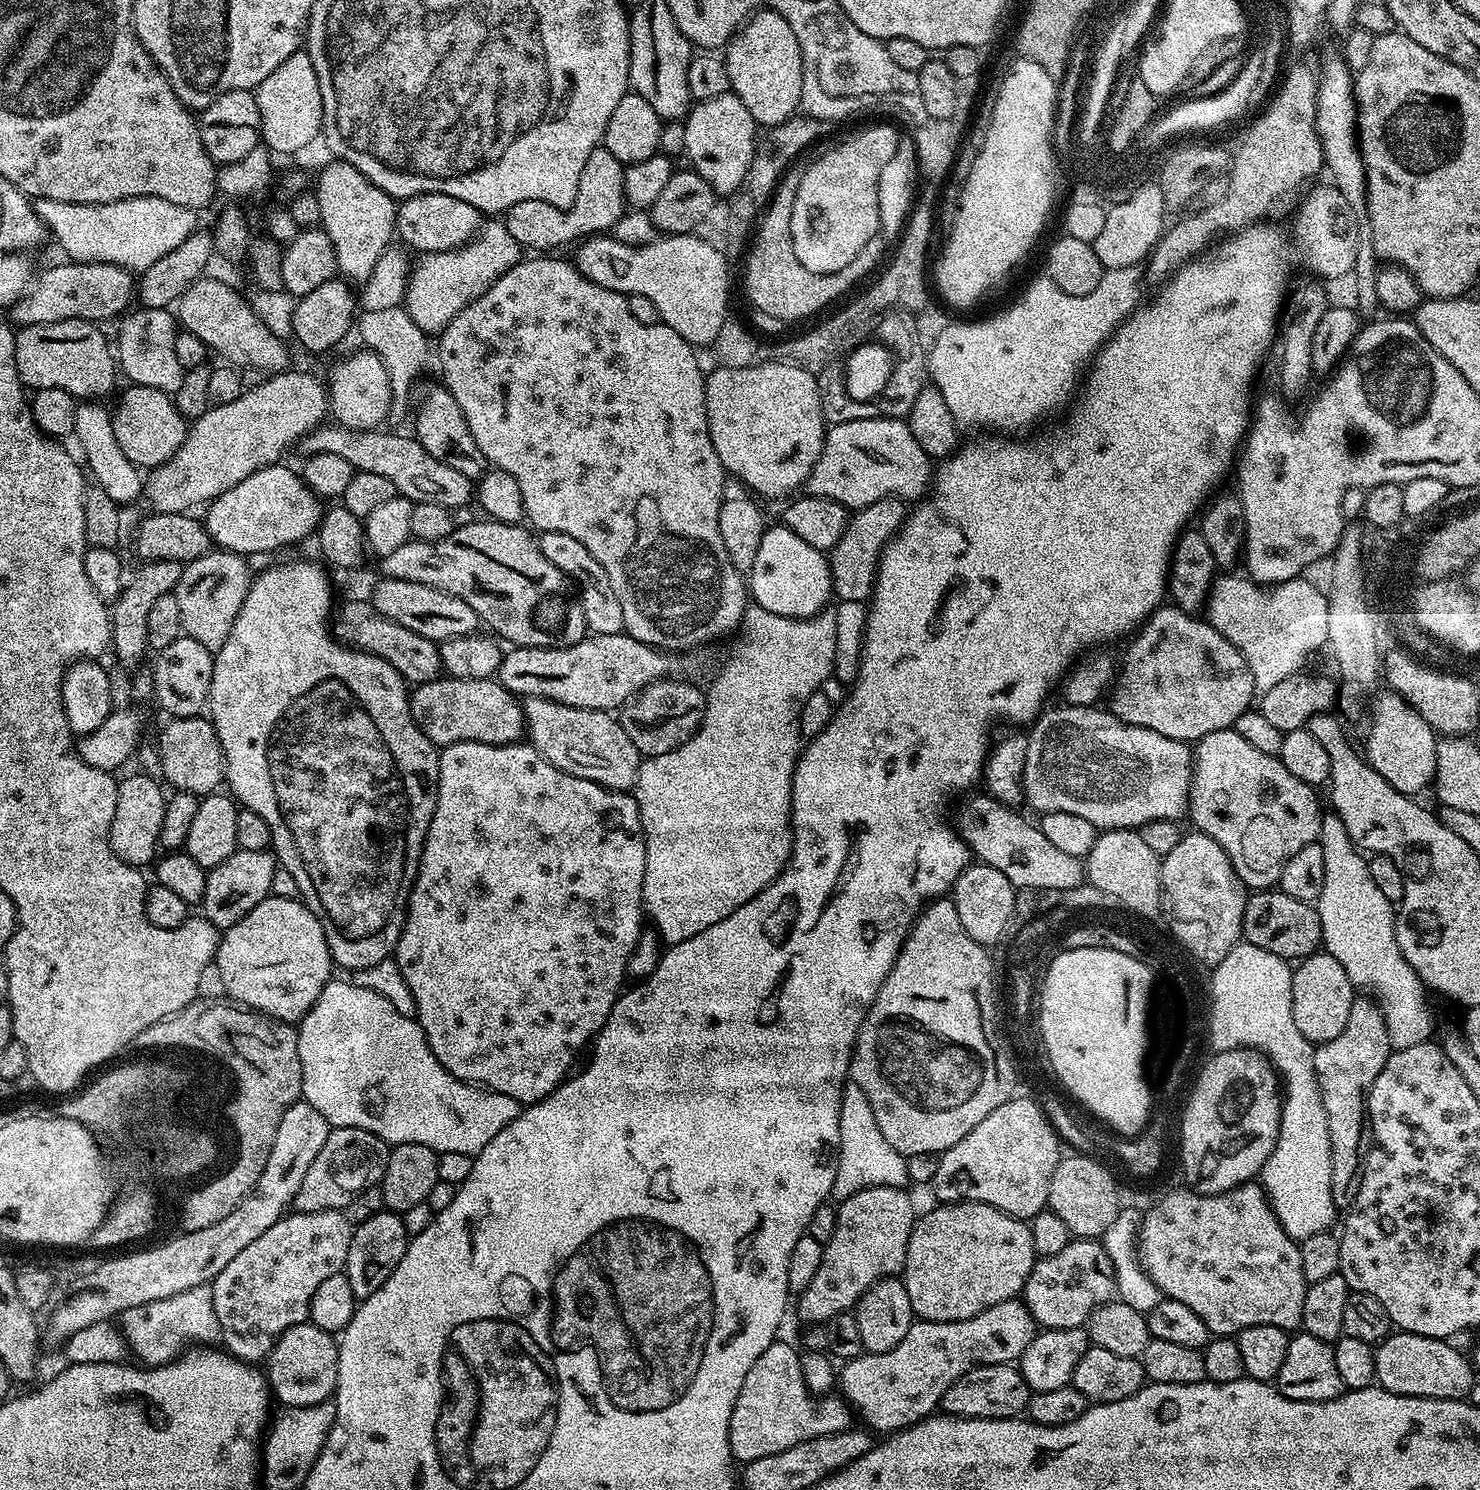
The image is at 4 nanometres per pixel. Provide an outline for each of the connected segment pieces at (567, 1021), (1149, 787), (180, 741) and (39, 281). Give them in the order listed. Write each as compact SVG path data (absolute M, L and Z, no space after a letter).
M462 742L449 744L440 752L440 765L438 766L438 790L436 791L436 805L432 821L428 827L428 833L424 839L424 849L420 855L420 865L416 871L416 881L412 883L412 892L408 896L408 911L404 914L404 925L402 934L396 943L394 959L398 970L402 972L402 978L406 978L406 986L410 986L410 994L414 994L416 1003L415 1019L420 1022L420 1029L428 1040L430 1050L434 1058L451 1076L457 1076L462 1081L477 1086L483 1086L494 1092L501 1092L510 1098L514 1098L521 1106L537 1104L540 1100L547 1098L555 1088L559 1088L569 1075L568 1067L572 1064L572 1056L576 1056L602 1030L610 1010L616 1005L622 989L625 987L624 980L628 976L628 963L632 957L632 951L640 940L642 925L645 923L646 913L644 910L644 895L642 894L642 882L646 874L646 842L644 831L640 821L640 811L635 795L626 792L612 792L601 784L590 782L586 778L574 778L574 774L566 774L560 768L555 768L531 743L517 742L515 744L483 744L482 742Z
M1064 704L1060 708L1049 707L1040 713L1031 725L1027 733L1028 745L1026 746L1026 770L1024 771L1024 798L1027 807L1037 808L1037 813L1065 812L1066 814L1079 814L1094 822L1097 830L1109 828L1130 828L1138 830L1143 824L1149 824L1154 820L1179 821L1188 811L1188 792L1192 789L1192 761L1194 752L1183 740L1168 738L1163 734L1155 733L1154 730L1142 726L1123 724L1109 710L1100 706L1078 706L1077 704Z
M181 716L167 721L164 733L158 739L162 767L165 770L164 780L172 783L177 792L189 792L197 798L215 793L216 788L225 783L224 755L218 742L211 719L199 716Z
M63 263L46 269L41 276L39 273L24 296L12 305L10 316L17 325L53 324L63 320L101 322L129 311L128 303L134 300L134 276L127 268L113 264Z

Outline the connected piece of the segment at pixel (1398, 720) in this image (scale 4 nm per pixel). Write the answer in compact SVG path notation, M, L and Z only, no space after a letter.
M1384 690L1374 700L1370 704L1372 721L1368 724L1368 737L1364 740L1364 748L1362 746L1366 762L1378 770L1394 790L1413 798L1419 797L1419 792L1436 778L1437 733L1424 721L1422 714L1414 711L1397 692Z

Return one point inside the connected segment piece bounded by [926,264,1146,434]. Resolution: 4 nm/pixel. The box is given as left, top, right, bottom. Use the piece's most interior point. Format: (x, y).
(1007, 372)

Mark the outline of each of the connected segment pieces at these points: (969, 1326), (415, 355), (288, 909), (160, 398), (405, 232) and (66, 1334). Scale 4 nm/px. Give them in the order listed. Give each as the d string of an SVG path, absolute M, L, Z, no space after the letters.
M1019 1299L1000 1302L997 1306L992 1306L990 1310L975 1315L974 1318L959 1320L958 1322L940 1323L933 1320L920 1320L912 1324L907 1332L907 1337L902 1338L896 1348L884 1352L865 1353L863 1356L847 1361L839 1369L838 1388L843 1399L848 1401L858 1416L858 1411L860 1411L861 1418L869 1424L867 1427L873 1433L891 1434L931 1415L937 1409L942 1394L970 1369L982 1365L1019 1361L1020 1356L1025 1352L1026 1346L1033 1341L1037 1331L1036 1320L1025 1307L1023 1301Z
M396 306L384 310L361 311L356 320L356 334L369 351L378 354L386 376L390 380L391 404L385 420L385 431L402 434L407 431L405 423L410 420L410 390L414 378L419 374L428 356L428 336L420 327L415 326L406 308Z
M274 895L258 902L258 906L254 906L254 910L246 914L246 918L223 929L214 963L222 974L224 995L229 1001L291 1025L304 1019L310 1006L318 1002L318 994L322 994L322 990L334 976L334 961L328 949L326 934L322 930L322 922L318 922L316 915L299 899Z
M132 384L123 392L120 400L111 411L112 428L126 458L144 470L164 464L177 452L188 429L187 421L176 408L171 395L156 387Z
M427 192L399 201L395 235L401 245L409 244L416 254L445 252L467 244L480 231L481 223L482 214L470 206L470 202L462 202L462 198L450 198L450 194Z
M299 1099L296 1103L292 1104L286 1110L286 1114L282 1114L282 1122L278 1122L278 1134L274 1134L274 1146L270 1146L270 1158L266 1158L266 1170L262 1170L262 1178L258 1178L256 1185L252 1187L252 1192L246 1197L240 1205L234 1210L230 1210L230 1214L226 1214L226 1218L222 1218L222 1222L214 1222L214 1226L206 1226L206 1230L194 1230L193 1232L181 1231L180 1236L176 1236L173 1240L168 1240L165 1244L156 1244L153 1248L144 1248L141 1252L132 1252L129 1256L116 1256L113 1255L107 1259L107 1267L100 1268L100 1271L95 1276L90 1276L87 1280L84 1280L80 1284L80 1288L83 1289L79 1292L79 1295L72 1296L71 1300L68 1300L67 1304L58 1306L57 1308L51 1309L50 1317L48 1320L48 1328L46 1324L46 1340L57 1346L63 1345L69 1340L74 1334L78 1334L78 1330L86 1330L86 1326L94 1326L95 1324L103 1324L111 1321L111 1316L119 1317L123 1313L131 1313L133 1310L140 1310L145 1305L152 1302L158 1302L162 1299L173 1298L173 1296L192 1290L195 1287L202 1286L203 1284L211 1285L213 1278L218 1274L222 1274L222 1270L226 1270L227 1264L237 1256L241 1250L246 1250L246 1246L250 1246L250 1242L254 1242L254 1238L259 1238L261 1234L266 1234L266 1230L270 1230L270 1226L274 1226L274 1222L278 1222L289 1209L292 1208L292 1199L294 1194L298 1194L298 1186L302 1186L302 1178L306 1178L306 1170L310 1170L310 1165L314 1162L314 1158L318 1158L318 1150L322 1150L322 1146L326 1143L326 1138L330 1131L330 1126L324 1118L312 1106L307 1104L304 1099Z

